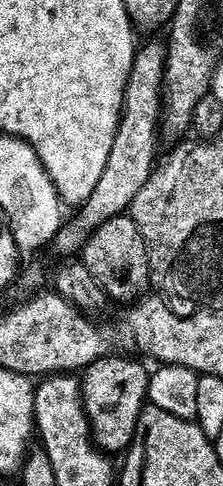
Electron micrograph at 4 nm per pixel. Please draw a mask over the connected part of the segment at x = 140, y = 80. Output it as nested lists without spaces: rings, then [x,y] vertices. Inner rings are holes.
[[[163,42],[160,43],[140,43],[136,48],[136,54],[132,56],[130,73],[124,86],[124,105],[120,108],[120,124],[116,127],[114,141],[110,145],[110,157],[106,157],[106,169],[102,169],[102,177],[94,185],[90,197],[86,197],[83,203],[79,204],[76,216],[72,220],[61,222],[58,233],[52,238],[51,246],[56,247],[60,255],[72,257],[72,255],[83,248],[86,240],[92,236],[92,231],[102,225],[106,220],[112,219],[115,215],[123,215],[127,212],[130,201],[138,197],[138,189],[146,185],[146,181],[152,175],[156,155],[156,130],[162,127],[162,96],[164,94],[164,60],[166,58],[166,47]]]

